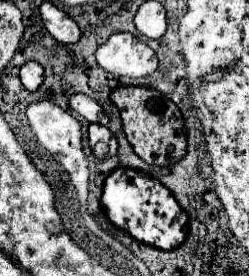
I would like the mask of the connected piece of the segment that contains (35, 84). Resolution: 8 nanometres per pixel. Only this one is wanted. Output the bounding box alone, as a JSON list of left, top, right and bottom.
[21,62,43,92]

